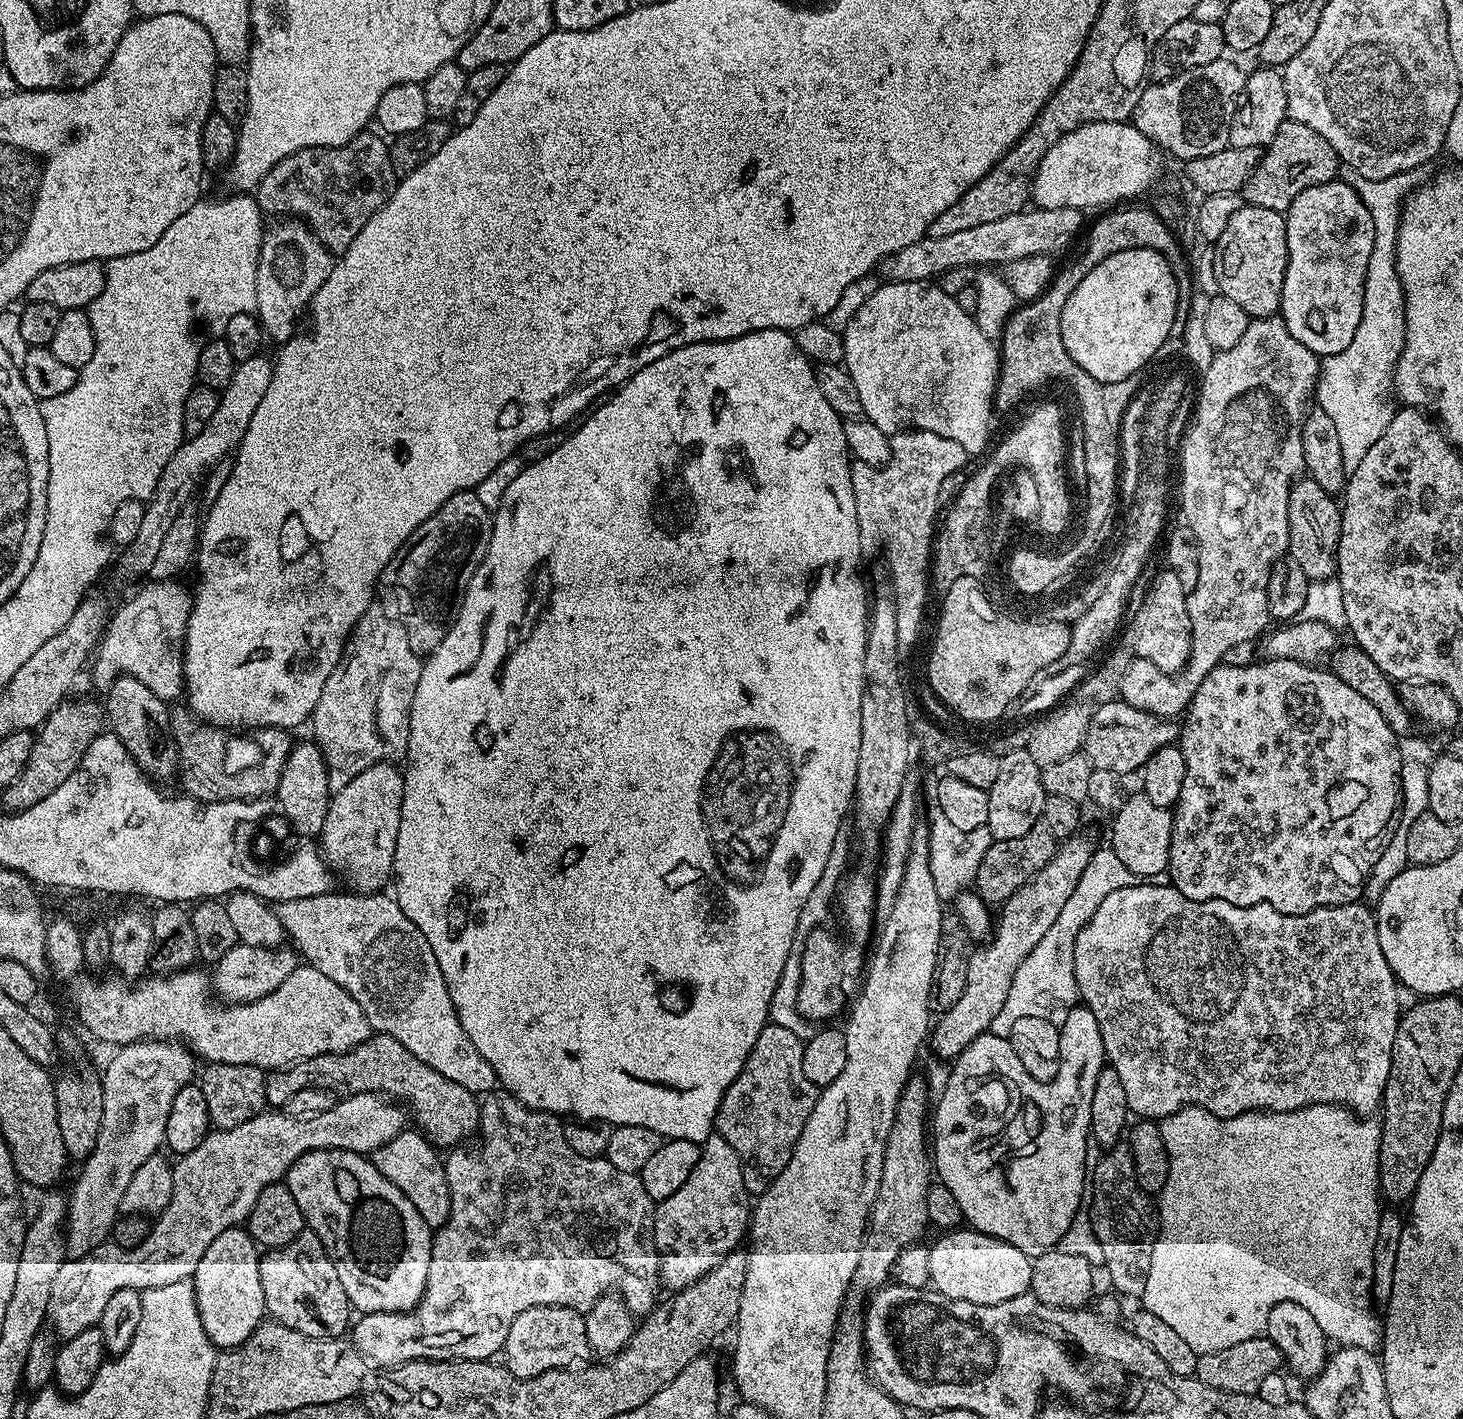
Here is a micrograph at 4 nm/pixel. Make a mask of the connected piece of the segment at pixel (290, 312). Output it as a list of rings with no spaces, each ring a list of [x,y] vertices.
[[[288,218],[285,224],[276,224],[264,233],[264,241],[258,254],[258,278],[256,279],[255,315],[269,341],[277,340],[283,346],[297,335],[296,319],[309,311],[318,286],[330,278],[334,263],[333,253],[328,251],[307,223]]]

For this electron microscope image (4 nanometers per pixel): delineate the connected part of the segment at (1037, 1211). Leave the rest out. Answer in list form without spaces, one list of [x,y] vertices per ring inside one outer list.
[[[1077,1006],[1069,1011],[1064,1024],[1059,1025],[1060,1030],[1060,1069],[1054,1079],[1050,1081],[1036,1080],[1018,1062],[1018,1054],[1014,1054],[1014,1046],[1007,1036],[995,1036],[990,1030],[982,1033],[962,1054],[956,1057],[951,1065],[952,1073],[948,1076],[948,1081],[944,1084],[944,1093],[940,1096],[940,1101],[935,1101],[934,1115],[930,1120],[930,1155],[934,1161],[934,1172],[939,1183],[954,1194],[954,1199],[958,1201],[958,1206],[962,1206],[962,1214],[965,1221],[975,1231],[998,1238],[1010,1246],[1018,1246],[1022,1254],[1030,1257],[1038,1257],[1043,1252],[1053,1251],[1057,1247],[1060,1239],[1070,1228],[1075,1214],[1082,1208],[1080,1199],[1086,1196],[1086,1173],[1089,1171],[1090,1163],[1086,1160],[1087,1146],[1090,1143],[1090,1101],[1094,1095],[1094,1082],[1098,1074],[1106,1066],[1104,1047],[1102,1046],[1102,1030],[1098,1030],[1098,1018],[1090,1014],[1090,1010],[1083,1006]]]

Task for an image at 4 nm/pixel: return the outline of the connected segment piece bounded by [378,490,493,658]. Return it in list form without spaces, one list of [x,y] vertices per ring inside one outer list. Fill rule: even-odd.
[[[475,491],[456,492],[454,498],[450,498],[441,508],[422,526],[406,538],[406,542],[396,551],[394,558],[384,567],[384,573],[378,581],[378,604],[384,609],[384,613],[402,630],[406,630],[406,639],[410,642],[410,650],[423,658],[429,652],[433,652],[446,638],[446,634],[456,621],[458,610],[464,601],[466,586],[470,586],[470,578],[474,578],[474,570],[478,570],[480,563],[484,561],[484,555],[488,553],[490,546],[490,534],[492,533],[493,513],[482,502],[478,502]]]

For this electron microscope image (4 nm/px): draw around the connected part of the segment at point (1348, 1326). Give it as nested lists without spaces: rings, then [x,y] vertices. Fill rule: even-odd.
[[[1312,1104],[1308,1108],[1298,1109],[1297,1112],[1244,1112],[1240,1116],[1231,1116],[1225,1120],[1220,1116],[1210,1114],[1204,1108],[1189,1106],[1179,1108],[1174,1114],[1159,1121],[1162,1142],[1166,1142],[1166,1154],[1170,1158],[1170,1174],[1166,1178],[1166,1186],[1158,1193],[1158,1235],[1154,1250],[1150,1254],[1150,1274],[1146,1278],[1148,1303],[1142,1308],[1154,1314],[1155,1317],[1162,1318],[1171,1329],[1175,1329],[1175,1332],[1179,1333],[1179,1336],[1190,1346],[1190,1350],[1196,1352],[1197,1357],[1214,1354],[1218,1350],[1226,1350],[1229,1346],[1238,1346],[1238,1342],[1250,1342],[1250,1338],[1265,1335],[1268,1330],[1270,1310],[1274,1310],[1274,1306],[1278,1302],[1298,1302],[1298,1306],[1306,1306],[1306,1310],[1310,1310],[1310,1314],[1314,1314],[1314,1318],[1323,1323],[1326,1335],[1333,1345],[1376,1352],[1382,1344],[1382,1320],[1378,1312],[1376,1316],[1378,1308],[1372,1299],[1372,1279],[1374,1278],[1374,1242],[1378,1242],[1378,1222],[1382,1211],[1382,1197],[1380,1194],[1380,1124],[1374,1121],[1375,1119],[1372,1118],[1357,1118],[1348,1109],[1341,1108],[1338,1104]]]

